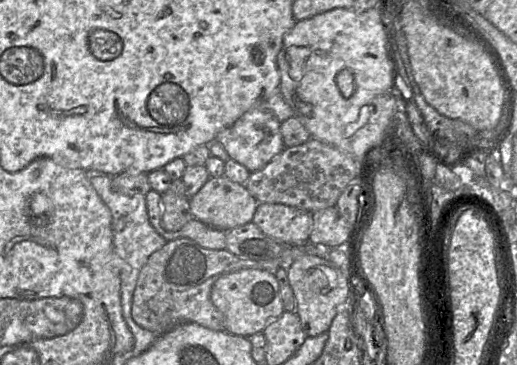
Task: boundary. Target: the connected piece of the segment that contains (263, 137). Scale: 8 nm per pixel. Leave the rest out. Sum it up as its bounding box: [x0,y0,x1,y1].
[214,102,285,172]

